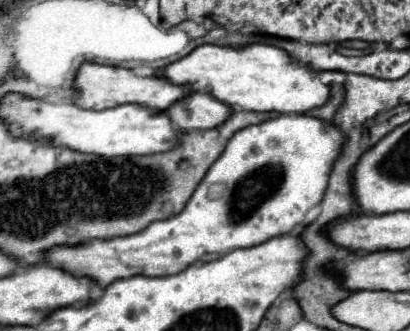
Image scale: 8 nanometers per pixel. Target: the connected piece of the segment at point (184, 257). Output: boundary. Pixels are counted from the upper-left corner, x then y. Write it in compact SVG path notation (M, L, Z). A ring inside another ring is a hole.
M287 113L245 127L229 139L223 155L211 165L205 179L195 189L193 197L179 215L173 215L171 219L165 221L155 221L147 229L135 235L115 237L115 239L95 239L77 247L53 247L51 251L47 251L45 259L49 265L63 267L73 275L87 275L99 281L101 287L107 287L117 279L127 279L133 275L147 275L147 277L175 275L187 269L191 263L199 261L207 253L225 255L233 249L265 243L271 237L291 233L303 221L305 213L323 199L329 183L329 173L333 169L333 163L341 155L343 145L345 145L345 135L339 131L339 127L335 127L333 123L325 123L319 117L303 113Z

